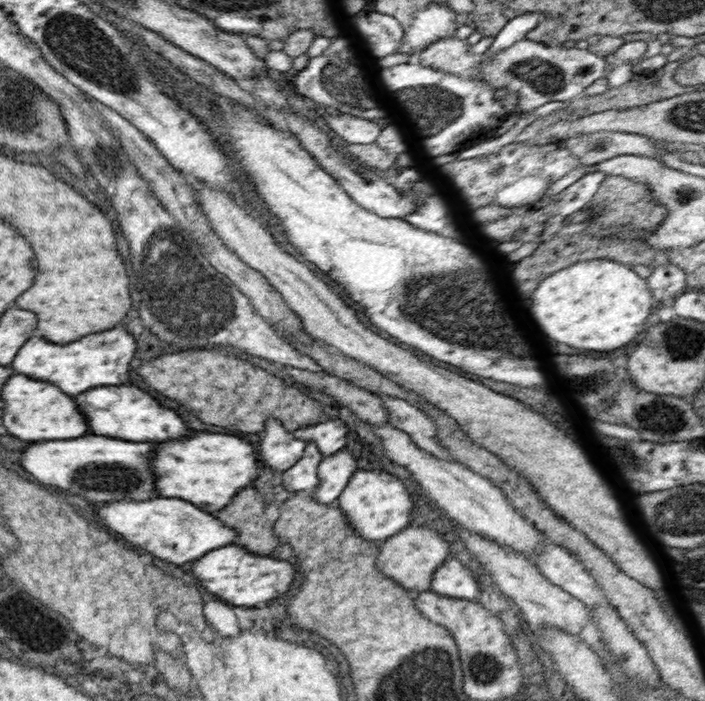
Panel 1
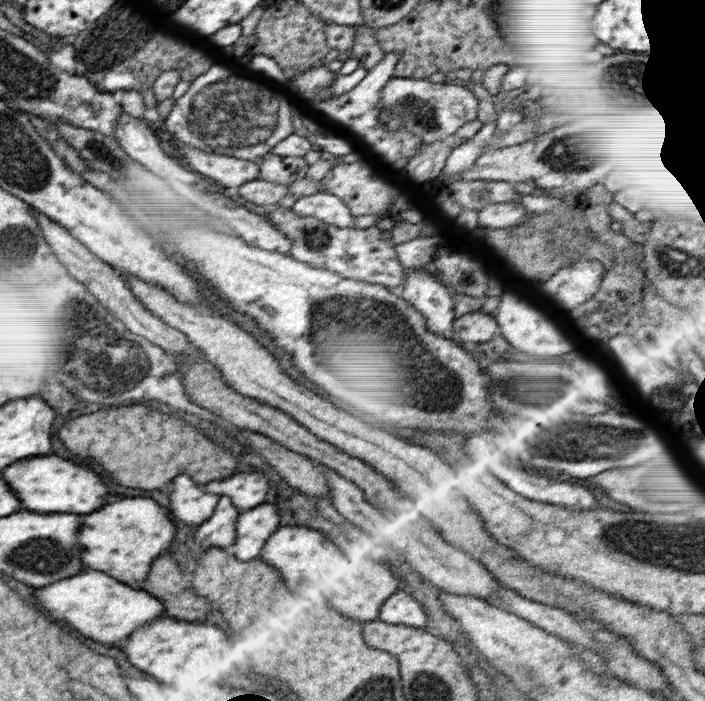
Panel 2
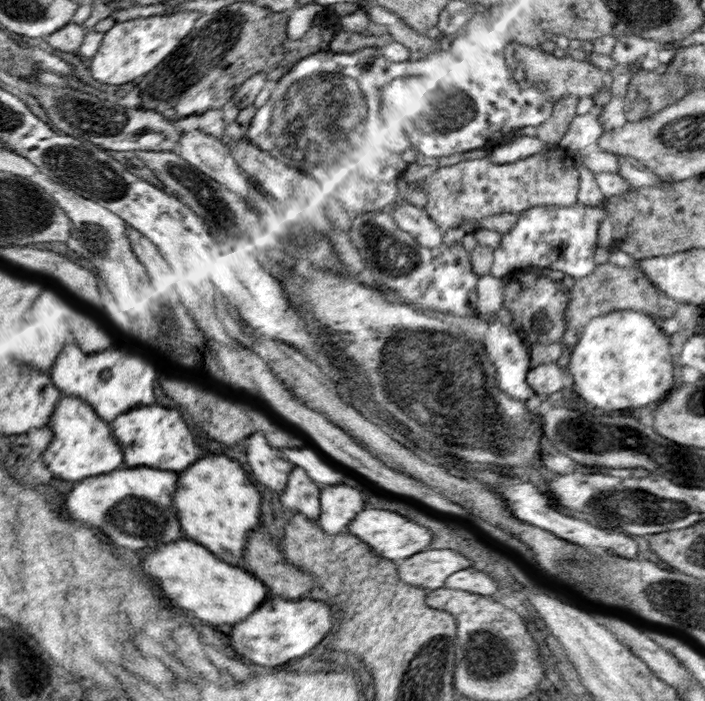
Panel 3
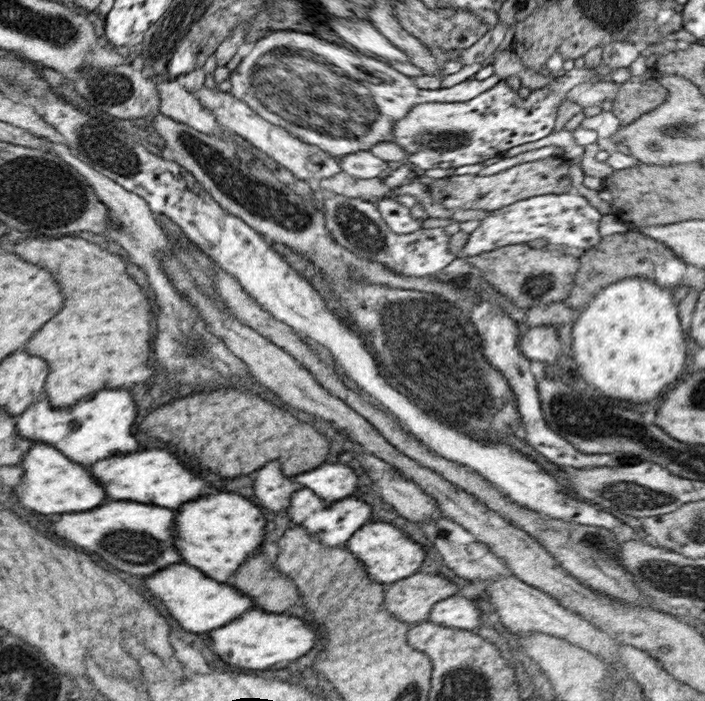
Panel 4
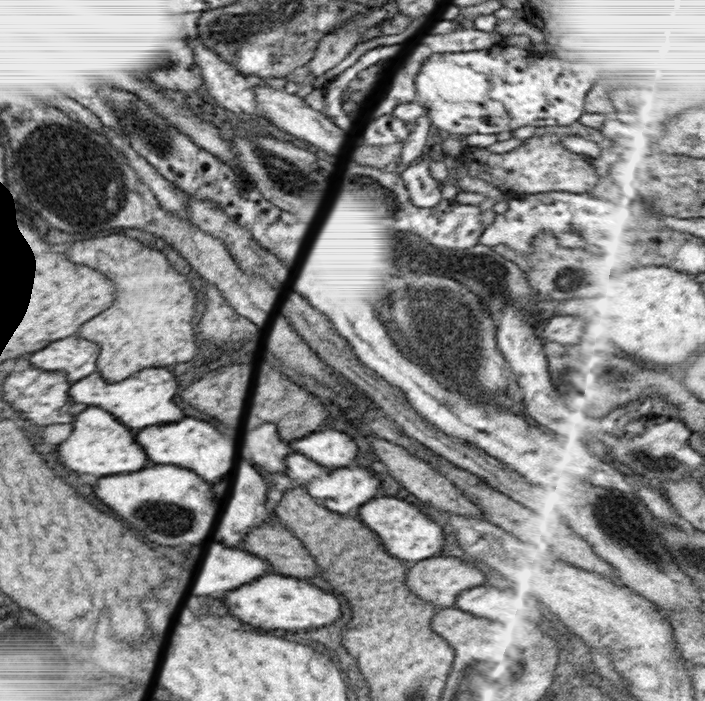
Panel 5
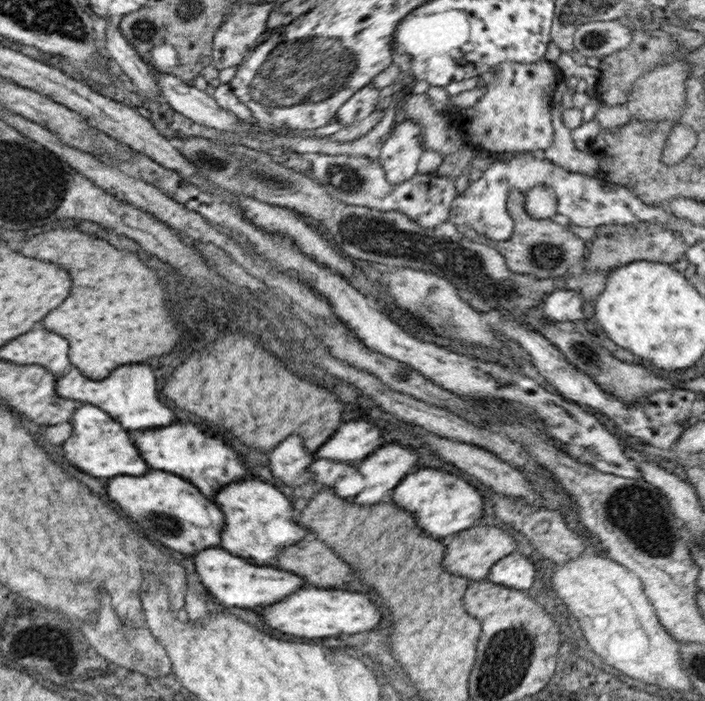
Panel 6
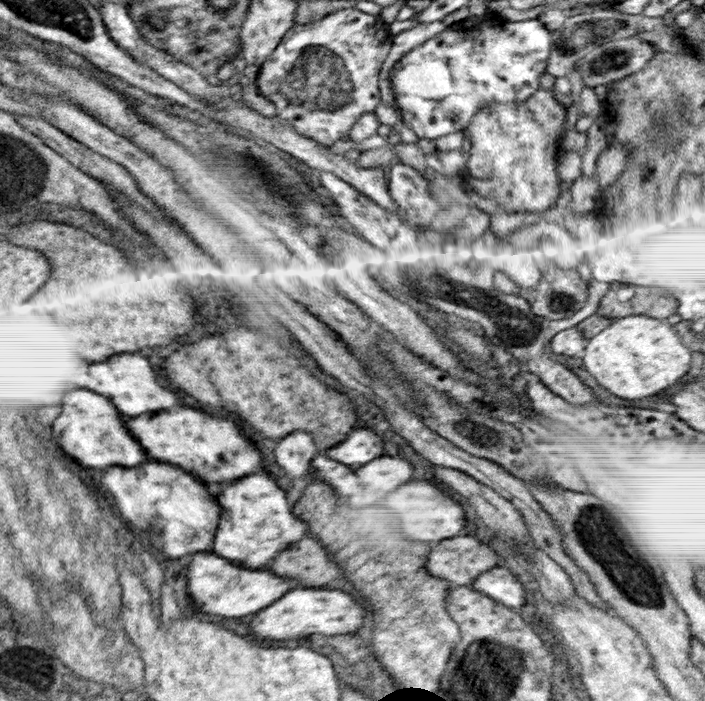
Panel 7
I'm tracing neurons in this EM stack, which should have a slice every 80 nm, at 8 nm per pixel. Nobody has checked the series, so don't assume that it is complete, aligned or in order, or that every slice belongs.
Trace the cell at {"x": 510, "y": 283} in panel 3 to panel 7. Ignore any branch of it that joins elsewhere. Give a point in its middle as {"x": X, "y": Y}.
{"x": 559, "y": 296}

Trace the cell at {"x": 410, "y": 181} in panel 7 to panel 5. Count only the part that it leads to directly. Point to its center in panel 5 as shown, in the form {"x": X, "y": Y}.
{"x": 425, "y": 192}

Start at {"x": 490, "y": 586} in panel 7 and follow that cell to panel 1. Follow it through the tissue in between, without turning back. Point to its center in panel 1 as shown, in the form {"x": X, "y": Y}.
{"x": 454, "y": 579}

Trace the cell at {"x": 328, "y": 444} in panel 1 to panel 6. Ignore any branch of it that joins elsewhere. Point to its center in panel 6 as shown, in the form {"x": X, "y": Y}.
{"x": 355, "y": 441}

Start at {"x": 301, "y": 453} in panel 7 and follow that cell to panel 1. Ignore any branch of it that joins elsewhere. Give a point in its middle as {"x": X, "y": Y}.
{"x": 280, "y": 451}

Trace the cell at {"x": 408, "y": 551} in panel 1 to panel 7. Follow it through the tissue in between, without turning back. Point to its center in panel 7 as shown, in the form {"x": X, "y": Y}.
{"x": 458, "y": 560}

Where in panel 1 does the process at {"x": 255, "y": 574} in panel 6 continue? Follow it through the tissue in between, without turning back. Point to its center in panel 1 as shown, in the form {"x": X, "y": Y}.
{"x": 170, "y": 528}

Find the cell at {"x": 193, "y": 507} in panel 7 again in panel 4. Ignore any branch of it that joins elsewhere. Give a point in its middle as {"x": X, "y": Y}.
{"x": 114, "y": 534}

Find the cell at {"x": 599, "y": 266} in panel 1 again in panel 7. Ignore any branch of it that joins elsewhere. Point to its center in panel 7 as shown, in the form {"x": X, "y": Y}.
{"x": 634, "y": 356}

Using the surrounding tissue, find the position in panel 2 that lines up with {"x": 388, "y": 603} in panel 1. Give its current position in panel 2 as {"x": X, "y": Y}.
{"x": 331, "y": 641}

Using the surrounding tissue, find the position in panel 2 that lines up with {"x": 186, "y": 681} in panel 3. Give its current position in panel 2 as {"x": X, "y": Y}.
{"x": 99, "y": 699}

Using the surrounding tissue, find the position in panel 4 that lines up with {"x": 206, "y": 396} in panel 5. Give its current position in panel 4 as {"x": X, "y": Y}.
{"x": 174, "y": 421}

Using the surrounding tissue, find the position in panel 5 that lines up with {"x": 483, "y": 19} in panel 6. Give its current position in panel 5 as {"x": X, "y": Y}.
{"x": 510, "y": 81}

